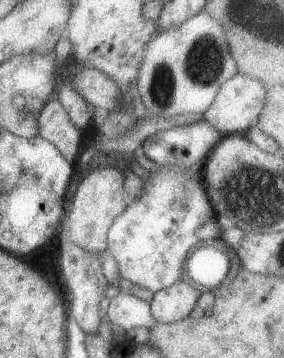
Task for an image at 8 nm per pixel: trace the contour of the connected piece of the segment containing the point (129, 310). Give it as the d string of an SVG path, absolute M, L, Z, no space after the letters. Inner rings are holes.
M122 292L110 298L105 314L111 324L126 331L137 326L151 328L154 325L149 303Z

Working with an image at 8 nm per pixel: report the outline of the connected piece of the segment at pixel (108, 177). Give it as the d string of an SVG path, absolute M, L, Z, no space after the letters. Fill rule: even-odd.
M96 168L89 171L77 189L69 210L64 210L64 223L67 224L67 238L71 244L92 253L101 253L107 248L107 230L111 222L125 210L128 197L123 190L123 174L115 168Z

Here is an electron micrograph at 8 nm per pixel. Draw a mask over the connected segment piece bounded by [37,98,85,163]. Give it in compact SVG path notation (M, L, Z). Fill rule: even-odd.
M52 98L37 116L38 136L53 144L67 162L73 163L84 148L84 134L67 116L59 101Z

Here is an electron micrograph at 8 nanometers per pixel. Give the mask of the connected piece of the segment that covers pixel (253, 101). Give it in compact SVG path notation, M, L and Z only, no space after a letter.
M236 73L221 84L221 90L217 90L211 106L202 113L202 116L221 136L239 133L241 130L248 130L247 126L251 124L251 120L259 116L263 100L265 100L265 88L257 80Z

